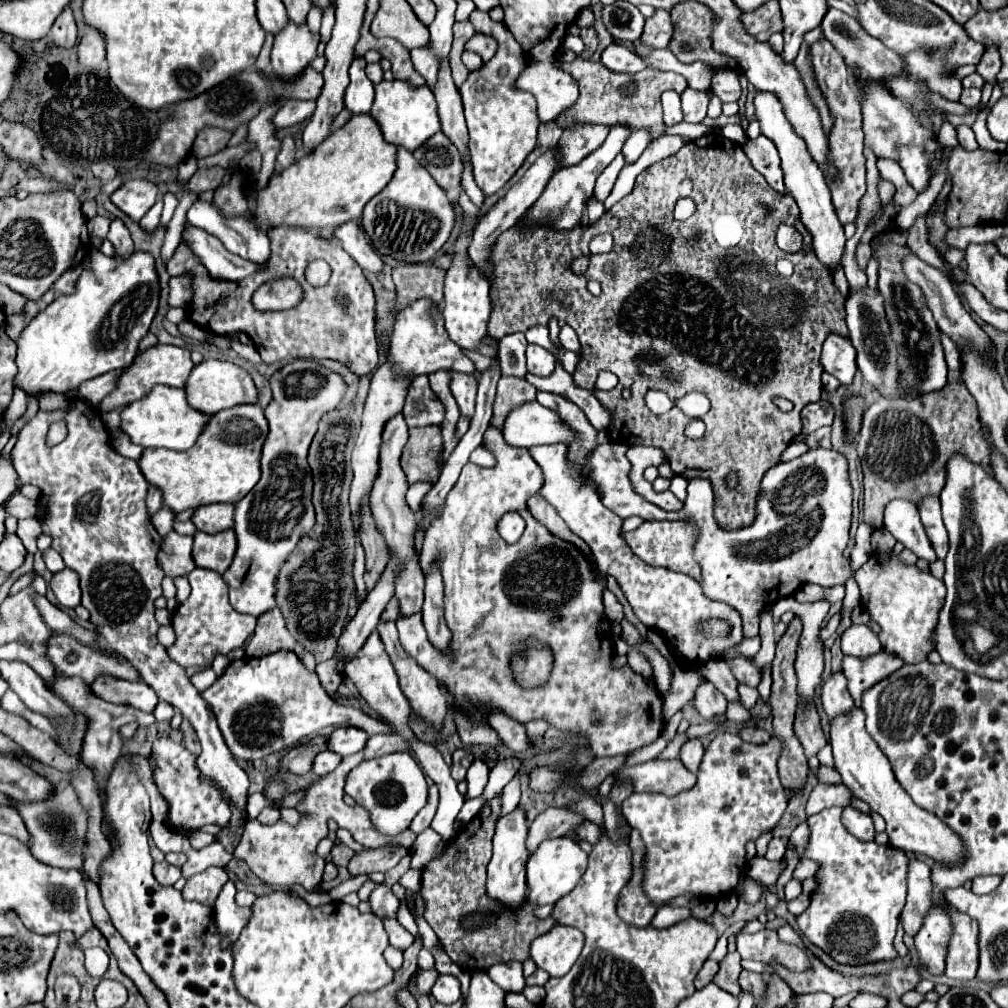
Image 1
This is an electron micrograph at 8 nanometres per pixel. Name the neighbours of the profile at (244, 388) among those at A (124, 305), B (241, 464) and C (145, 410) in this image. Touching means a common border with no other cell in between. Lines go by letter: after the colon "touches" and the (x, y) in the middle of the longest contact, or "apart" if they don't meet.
A: apart
B: touches (234, 406)
C: touches (192, 406)

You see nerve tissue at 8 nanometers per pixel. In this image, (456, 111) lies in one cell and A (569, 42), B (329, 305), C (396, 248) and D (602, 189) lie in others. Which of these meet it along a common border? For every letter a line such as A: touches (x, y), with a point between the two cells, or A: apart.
A: apart
B: apart
C: apart
D: apart

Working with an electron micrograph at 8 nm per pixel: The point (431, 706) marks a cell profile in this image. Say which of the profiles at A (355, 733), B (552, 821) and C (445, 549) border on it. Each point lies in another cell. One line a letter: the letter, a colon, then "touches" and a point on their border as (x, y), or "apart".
A: apart
B: apart
C: touches (412, 656)

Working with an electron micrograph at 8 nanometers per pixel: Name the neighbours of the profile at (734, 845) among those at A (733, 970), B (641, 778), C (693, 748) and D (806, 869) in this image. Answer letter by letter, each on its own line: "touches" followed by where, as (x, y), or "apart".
A: apart
B: touches (667, 794)
C: touches (700, 761)
D: apart

